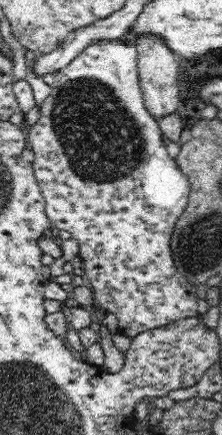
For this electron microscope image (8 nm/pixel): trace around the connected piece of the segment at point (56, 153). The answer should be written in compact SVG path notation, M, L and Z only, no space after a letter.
M103 39L87 45L84 51L71 61L64 69L57 71L55 82L50 88L50 94L45 98L40 107L40 118L28 129L28 147L33 150L34 161L32 166L40 192L46 204L46 216L54 227L69 231L72 237L77 239L80 248L78 256L81 257L85 268L85 277L92 285L95 299L99 301L101 309L114 313L118 319L119 333L130 340L151 329L163 327L178 319L198 317L198 298L196 286L189 283L185 277L178 273L171 253L171 233L177 223L177 219L187 209L190 199L190 181L179 169L176 160L173 160L163 143L163 134L155 119L144 104L142 89L138 76L138 52L135 45L125 43L120 39Z

